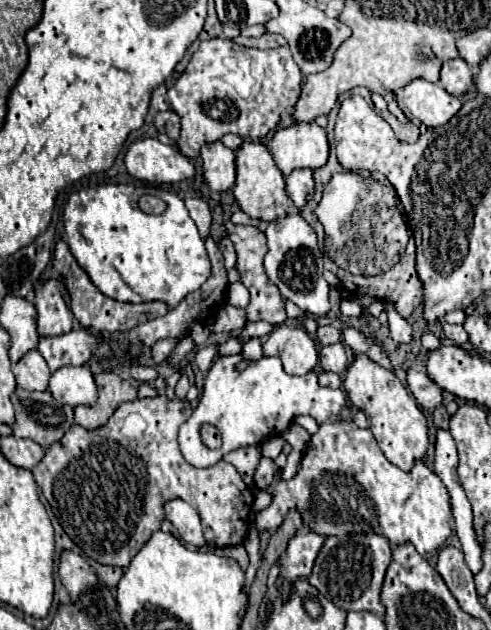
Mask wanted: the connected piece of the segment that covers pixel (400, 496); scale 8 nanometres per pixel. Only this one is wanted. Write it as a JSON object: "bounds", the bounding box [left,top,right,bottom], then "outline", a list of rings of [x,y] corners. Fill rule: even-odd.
{"bounds":[253,420,453,556],"outline":[[[351,420],[321,424],[319,432],[309,440],[297,476],[289,482],[277,480],[271,506],[255,512],[253,522],[259,532],[275,530],[291,508],[299,508],[303,512],[303,524],[323,536],[371,530],[387,536],[393,546],[401,546],[403,542],[413,544],[421,556],[423,552],[435,554],[445,546],[451,536],[449,522],[453,520],[447,488],[435,472],[423,462],[417,462],[411,472],[399,470],[383,456],[373,434],[357,428]]]}

